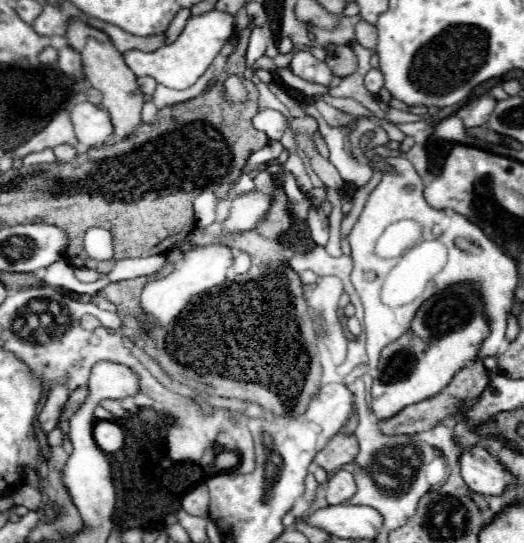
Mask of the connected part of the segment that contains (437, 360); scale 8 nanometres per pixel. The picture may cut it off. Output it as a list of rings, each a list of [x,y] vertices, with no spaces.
[[[458,282],[428,298],[416,312],[410,330],[396,342],[390,342],[380,356],[378,376],[372,382],[374,414],[384,420],[410,404],[442,392],[458,370],[478,360],[478,350],[488,334],[490,320],[476,284]]]

